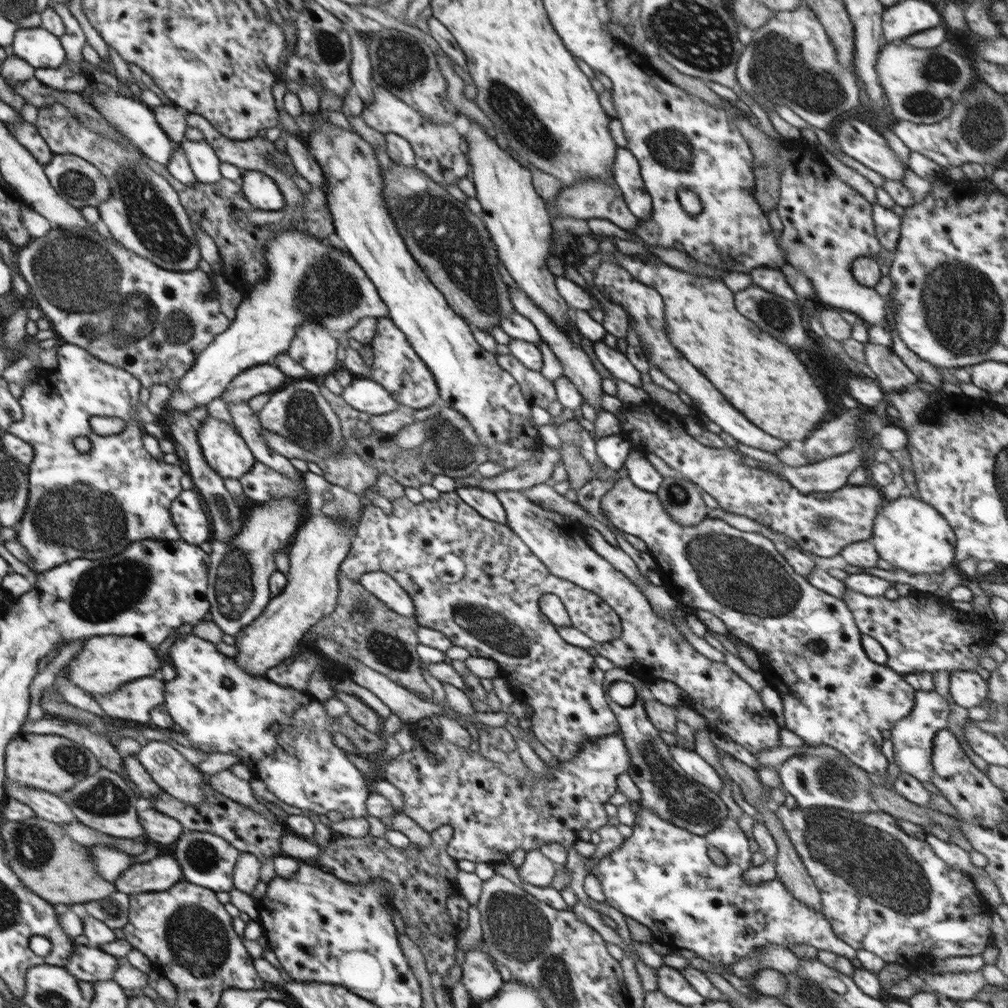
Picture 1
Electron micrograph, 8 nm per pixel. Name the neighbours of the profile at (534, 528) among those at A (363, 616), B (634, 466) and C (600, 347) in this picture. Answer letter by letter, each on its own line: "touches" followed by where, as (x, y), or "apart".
A: apart
B: apart
C: apart

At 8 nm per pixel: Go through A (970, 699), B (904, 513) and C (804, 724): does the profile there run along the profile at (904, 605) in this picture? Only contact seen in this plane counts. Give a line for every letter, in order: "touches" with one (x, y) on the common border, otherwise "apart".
A: touches (964, 670)
B: apart
C: touches (852, 616)

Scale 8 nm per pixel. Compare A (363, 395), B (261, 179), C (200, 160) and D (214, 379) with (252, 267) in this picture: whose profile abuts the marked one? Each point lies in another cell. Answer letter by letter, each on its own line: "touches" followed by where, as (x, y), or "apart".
A: apart
B: touches (257, 207)
C: touches (208, 183)
D: touches (265, 249)

